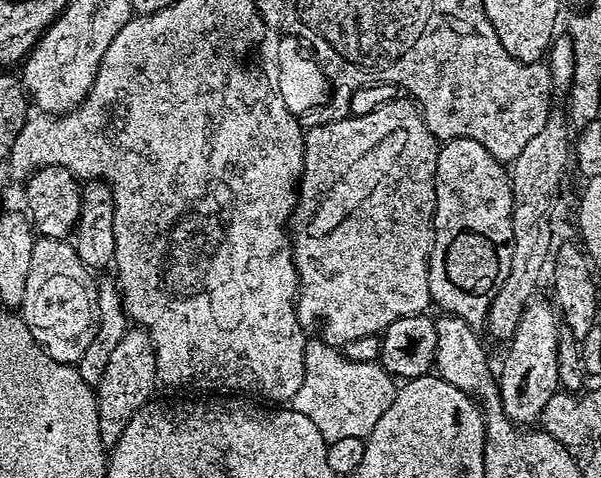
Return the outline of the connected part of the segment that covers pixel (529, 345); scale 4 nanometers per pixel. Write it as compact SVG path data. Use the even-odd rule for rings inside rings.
M535 295L524 306L520 314L520 324L505 345L506 357L502 369L497 369L496 379L502 409L508 418L519 426L534 426L542 419L548 398L559 391L558 382L558 341L560 339L560 317L551 301Z

